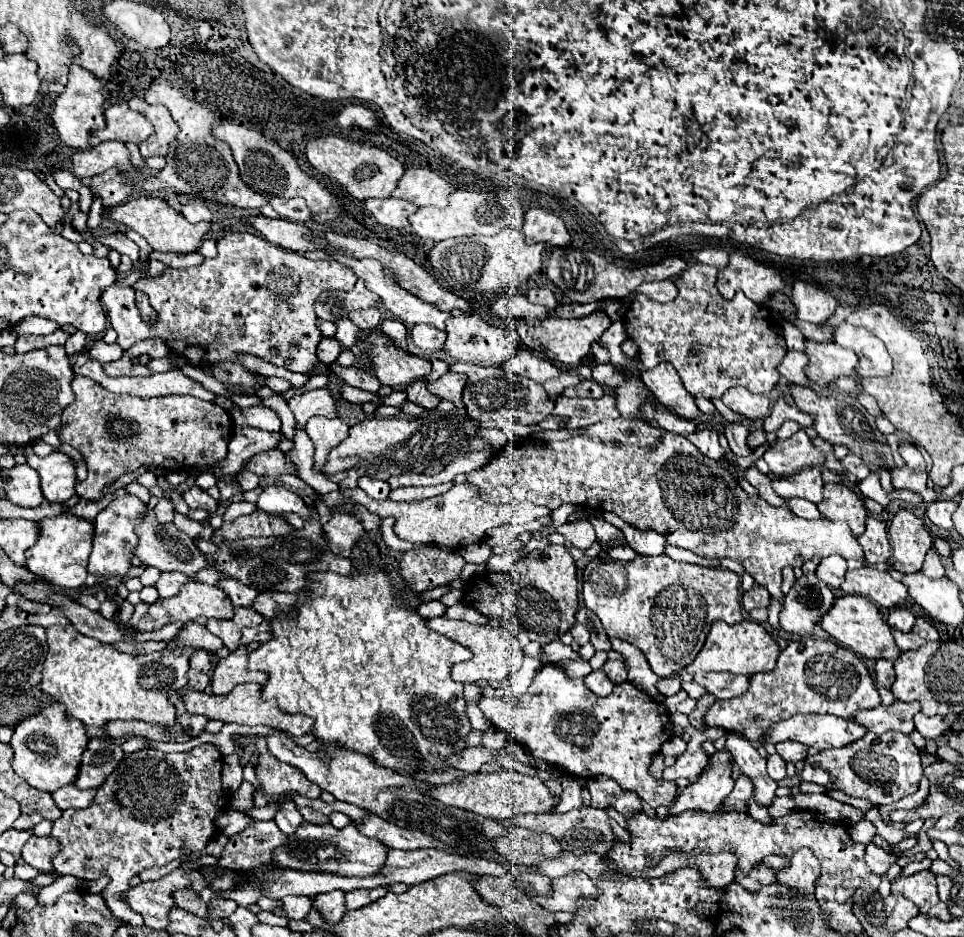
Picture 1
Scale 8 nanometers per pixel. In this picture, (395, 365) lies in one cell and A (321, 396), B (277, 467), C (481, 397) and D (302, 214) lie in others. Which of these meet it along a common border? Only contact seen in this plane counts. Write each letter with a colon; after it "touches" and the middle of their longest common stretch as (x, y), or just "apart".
A: apart
B: apart
C: apart
D: apart

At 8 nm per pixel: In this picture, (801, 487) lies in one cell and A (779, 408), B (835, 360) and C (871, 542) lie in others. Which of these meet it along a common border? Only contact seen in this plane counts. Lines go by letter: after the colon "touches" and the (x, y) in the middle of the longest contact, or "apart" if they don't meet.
A: apart
B: apart
C: apart

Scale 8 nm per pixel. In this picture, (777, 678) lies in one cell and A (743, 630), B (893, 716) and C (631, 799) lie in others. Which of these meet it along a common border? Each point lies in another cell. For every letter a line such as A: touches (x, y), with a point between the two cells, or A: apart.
A: touches (769, 670)
B: touches (866, 709)
C: apart

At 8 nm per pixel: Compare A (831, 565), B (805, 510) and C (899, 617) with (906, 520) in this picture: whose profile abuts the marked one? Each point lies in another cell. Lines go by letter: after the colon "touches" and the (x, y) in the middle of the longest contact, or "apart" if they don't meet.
A: apart
B: apart
C: apart

